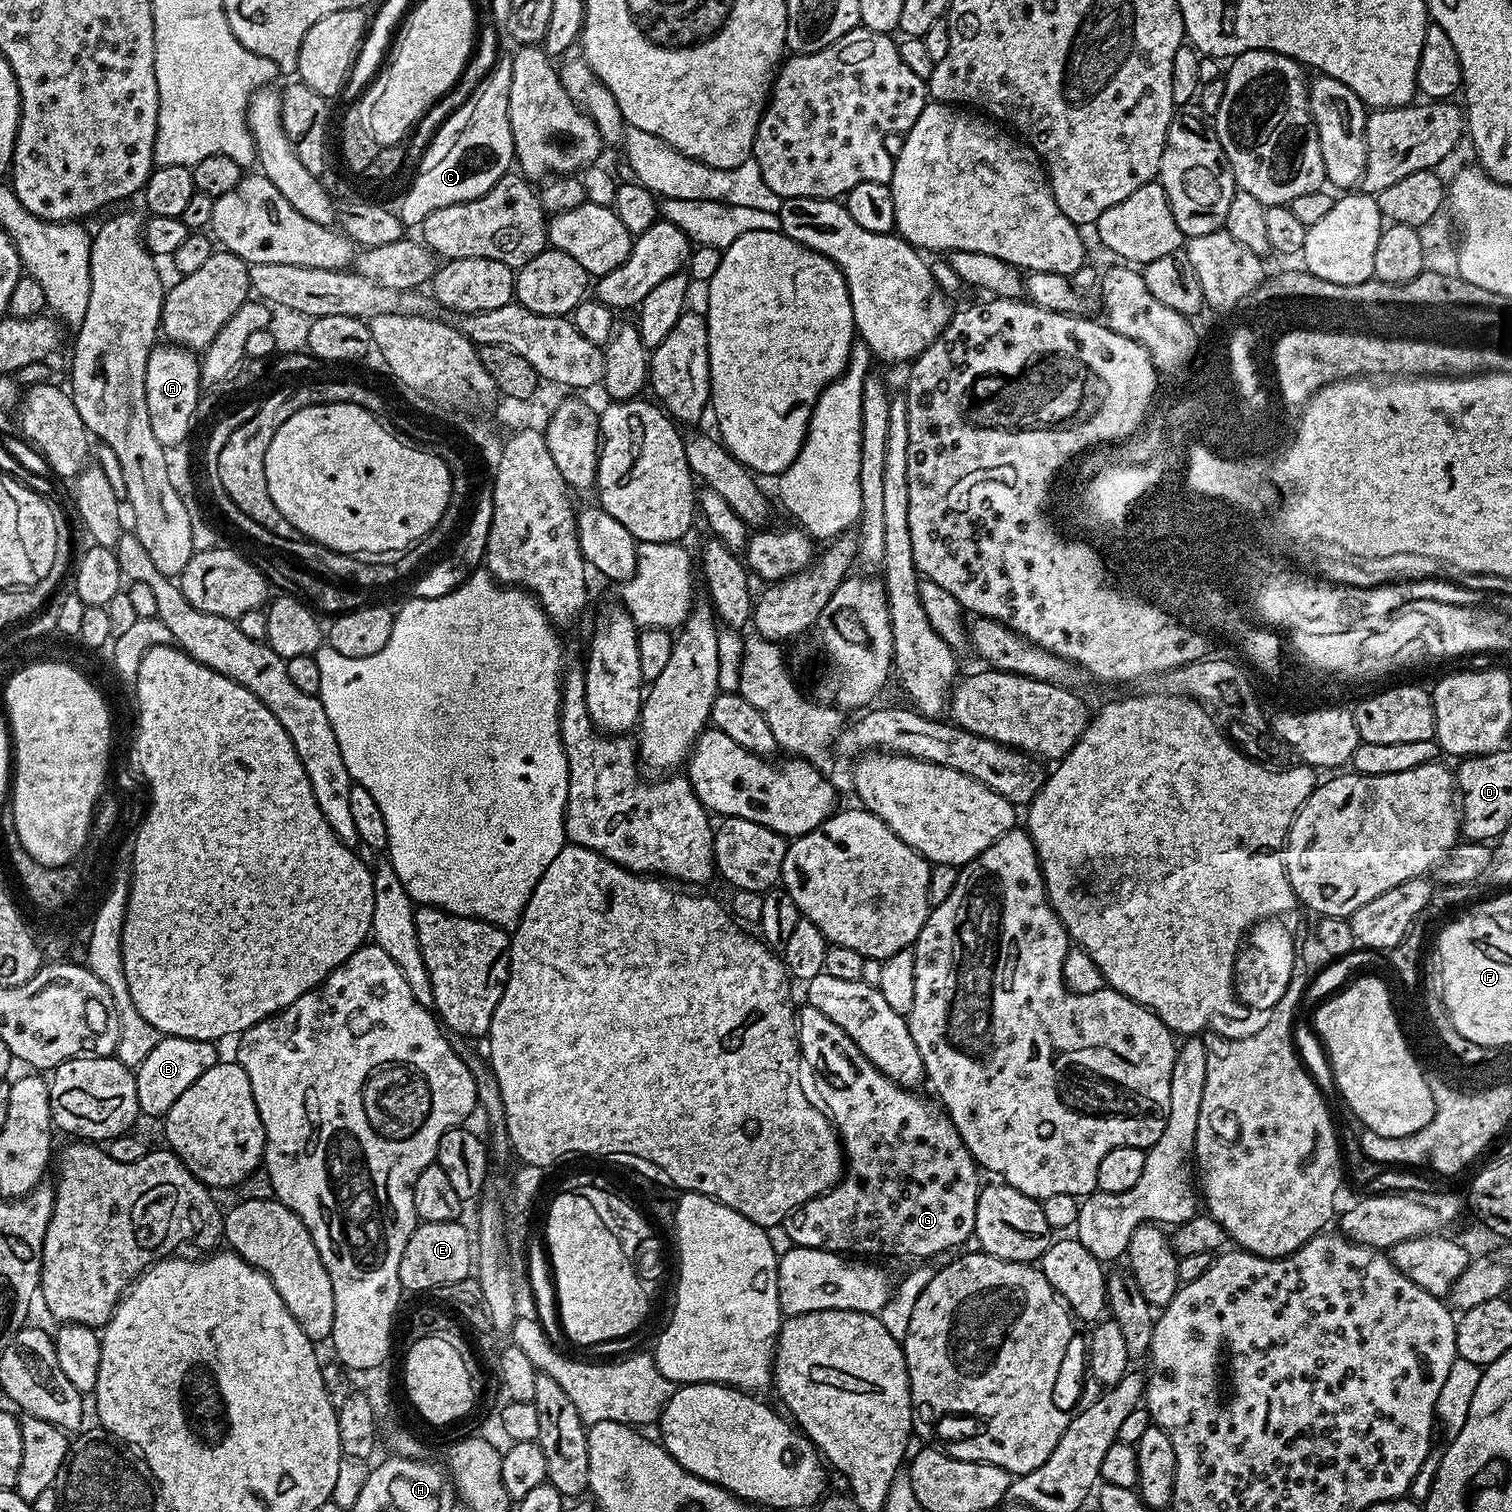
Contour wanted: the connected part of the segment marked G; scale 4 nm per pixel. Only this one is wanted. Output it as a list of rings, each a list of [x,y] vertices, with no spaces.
[[[807,1003],[801,1008],[802,1010],[799,1009],[796,1012],[796,1038],[800,1042],[800,1054],[807,1071],[808,1068],[812,1071],[812,1080],[816,1083],[817,1094],[820,1095],[821,1101],[819,1100],[819,1103],[822,1105],[823,1111],[830,1117],[831,1123],[838,1133],[838,1139],[843,1145],[846,1167],[839,1184],[833,1186],[829,1192],[823,1192],[820,1196],[807,1200],[802,1207],[795,1208],[793,1212],[785,1216],[782,1231],[788,1235],[789,1241],[787,1243],[797,1248],[855,1254],[860,1258],[876,1258],[872,1256],[924,1256],[920,1258],[932,1258],[928,1256],[936,1256],[939,1252],[946,1251],[947,1248],[956,1248],[959,1244],[966,1243],[967,1240],[971,1241],[974,1236],[976,1203],[982,1187],[981,1173],[978,1171],[975,1158],[970,1154],[970,1150],[966,1150],[958,1130],[952,1125],[948,1113],[939,1103],[933,1102],[931,1099],[929,1099],[930,1101],[923,1100],[919,1096],[921,1094],[919,1091],[904,1088],[901,1084],[896,1084],[890,1078],[886,1078],[886,1074],[879,1072],[868,1061],[866,1054],[862,1054],[862,1050],[858,1050],[858,1046],[854,1046],[854,1038],[850,1038],[850,1034],[846,1034],[846,1030],[842,1030],[842,1026],[834,1026],[834,1022],[830,1022],[830,1018],[826,1018],[826,1014],[822,1014],[822,1010],[814,1010],[814,1006]]]

